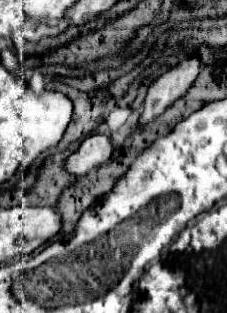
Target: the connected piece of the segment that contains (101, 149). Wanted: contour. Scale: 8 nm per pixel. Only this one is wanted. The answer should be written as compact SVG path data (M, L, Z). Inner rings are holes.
M93 133L69 157L67 171L69 173L75 173L75 175L85 175L91 167L103 165L105 161L109 161L113 157L113 151L115 151L115 145L113 145L111 137Z

